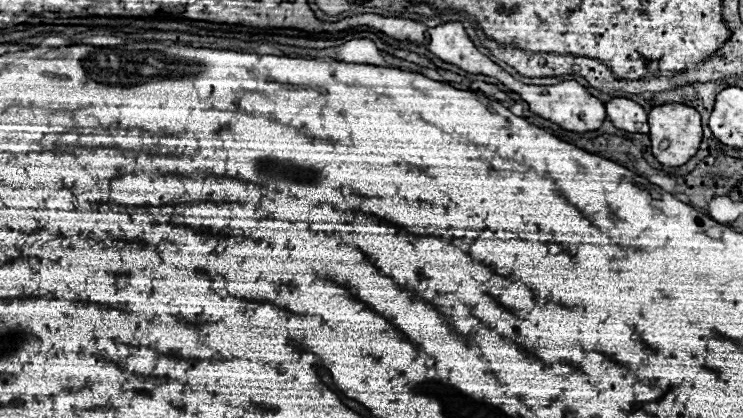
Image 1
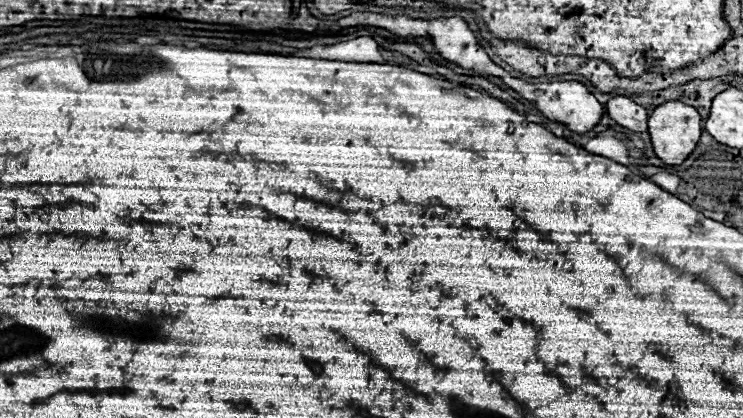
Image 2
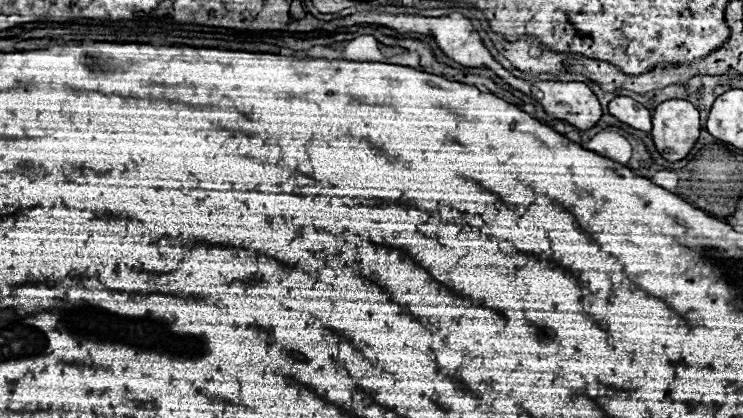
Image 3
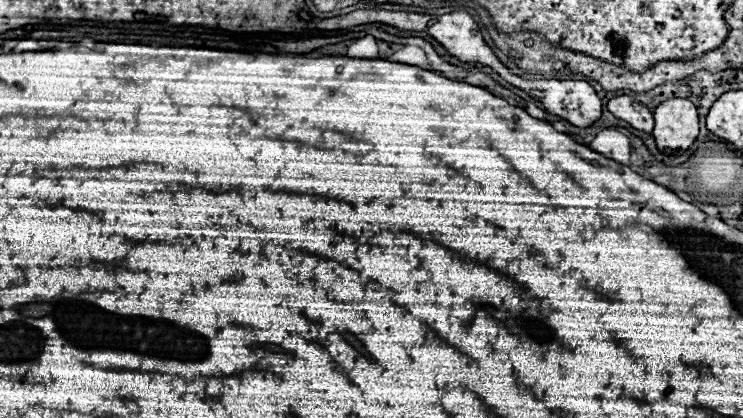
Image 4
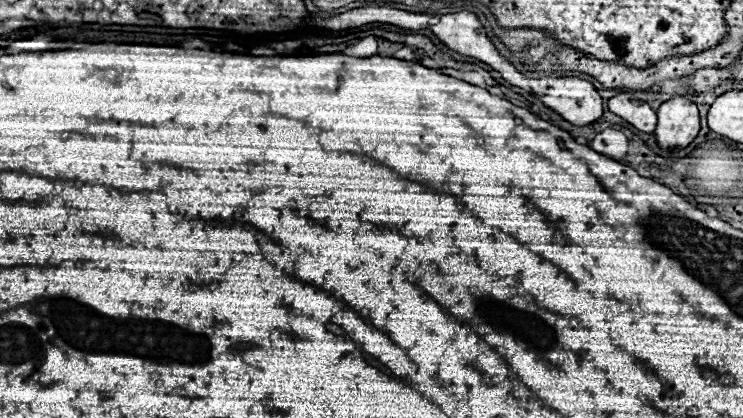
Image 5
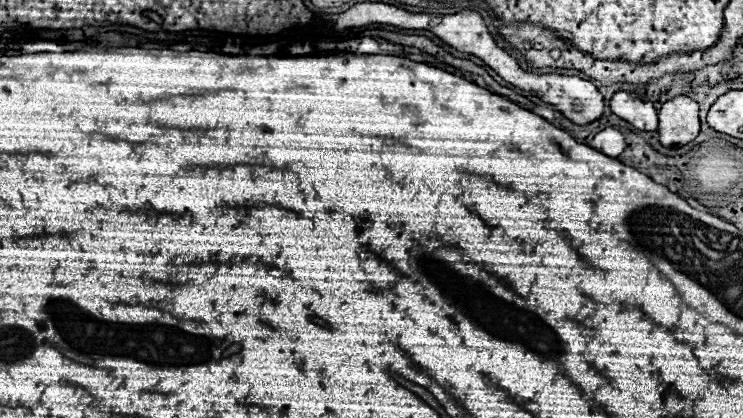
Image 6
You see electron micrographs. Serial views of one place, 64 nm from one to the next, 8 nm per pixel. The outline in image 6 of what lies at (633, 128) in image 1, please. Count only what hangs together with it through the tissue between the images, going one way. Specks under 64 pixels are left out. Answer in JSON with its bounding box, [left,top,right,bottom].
[610,92,658,132]

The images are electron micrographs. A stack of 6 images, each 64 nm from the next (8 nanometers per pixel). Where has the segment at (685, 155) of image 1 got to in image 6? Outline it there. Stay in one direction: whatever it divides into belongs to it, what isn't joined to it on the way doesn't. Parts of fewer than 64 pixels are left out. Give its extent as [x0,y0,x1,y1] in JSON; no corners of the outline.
[658,96,700,146]

